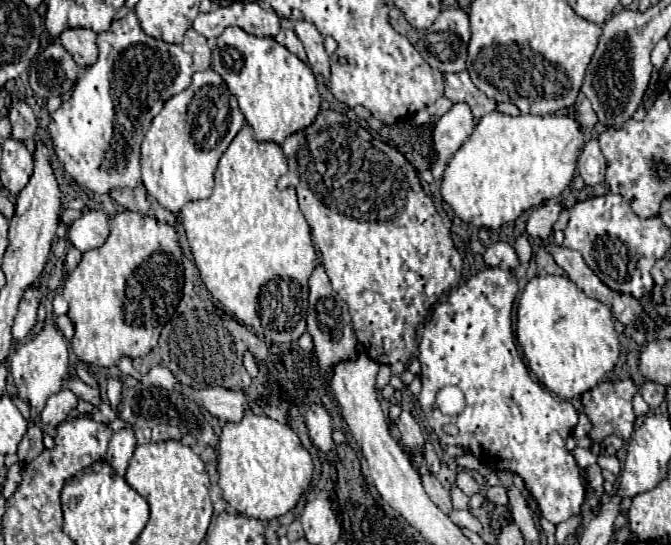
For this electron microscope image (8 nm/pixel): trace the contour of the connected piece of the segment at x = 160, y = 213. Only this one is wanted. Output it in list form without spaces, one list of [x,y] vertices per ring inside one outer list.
[[[151,200],[151,206],[153,206],[153,210],[155,210],[155,218],[159,220],[159,222],[165,222],[165,224],[169,224],[169,226],[175,226],[175,216],[169,212],[169,210],[165,210],[163,206],[159,206],[155,200]]]

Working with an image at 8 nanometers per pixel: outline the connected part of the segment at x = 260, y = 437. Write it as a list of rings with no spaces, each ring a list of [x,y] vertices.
[[[249,412],[239,422],[227,422],[219,438],[219,486],[223,500],[247,518],[269,522],[295,508],[309,486],[313,460],[299,436],[277,420]]]

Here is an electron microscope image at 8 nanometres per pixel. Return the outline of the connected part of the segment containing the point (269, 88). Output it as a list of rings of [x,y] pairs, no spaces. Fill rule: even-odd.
[[[233,26],[227,28],[213,48],[211,68],[225,80],[237,98],[239,110],[259,142],[281,144],[293,132],[307,128],[319,112],[319,92],[313,72],[275,38],[259,38]]]

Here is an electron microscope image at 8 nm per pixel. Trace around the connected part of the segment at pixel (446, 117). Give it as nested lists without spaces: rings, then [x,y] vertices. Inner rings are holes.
[[[465,102],[453,104],[453,108],[439,118],[439,122],[435,124],[435,130],[433,130],[437,162],[433,164],[431,172],[433,172],[435,180],[443,178],[443,170],[445,170],[447,162],[463,146],[463,142],[471,136],[475,126],[477,126],[477,120],[471,114],[469,104],[465,104]]]

